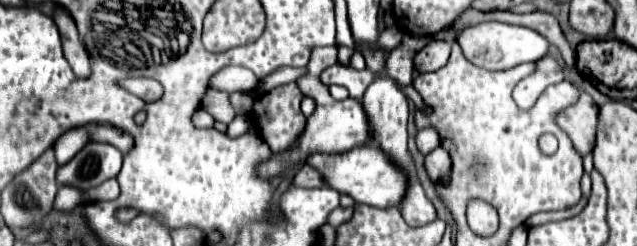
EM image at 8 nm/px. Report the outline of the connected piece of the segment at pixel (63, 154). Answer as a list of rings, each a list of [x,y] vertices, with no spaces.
[[[83,127],[63,133],[53,145],[57,165],[65,165],[67,161],[71,161],[81,151],[81,145],[85,145],[85,141],[91,141],[91,137]]]

